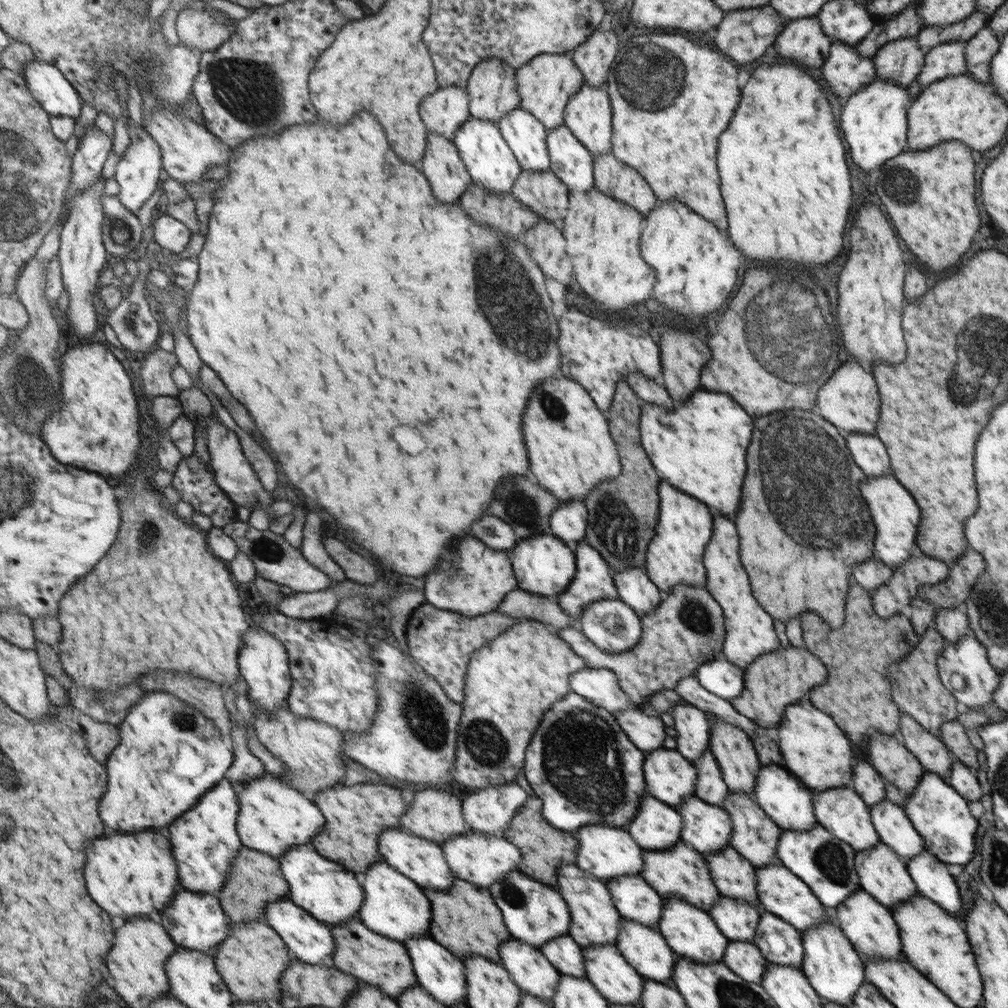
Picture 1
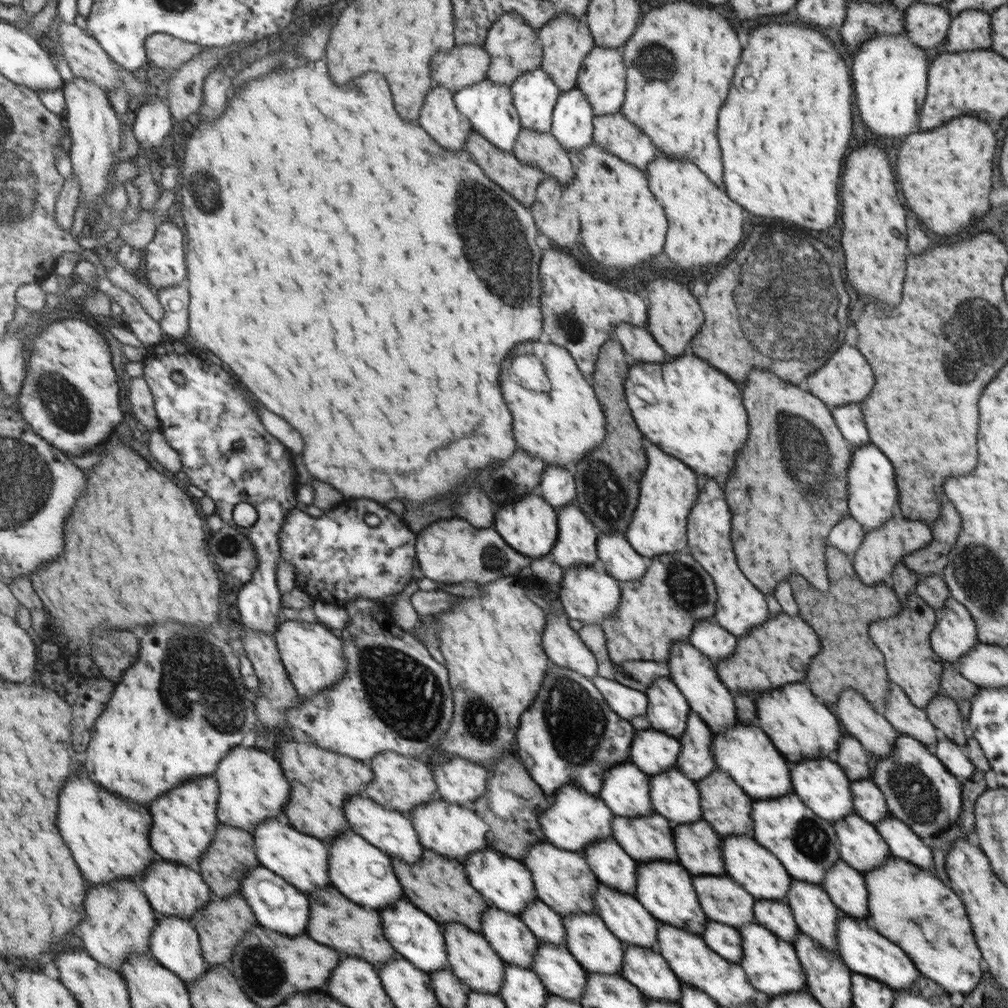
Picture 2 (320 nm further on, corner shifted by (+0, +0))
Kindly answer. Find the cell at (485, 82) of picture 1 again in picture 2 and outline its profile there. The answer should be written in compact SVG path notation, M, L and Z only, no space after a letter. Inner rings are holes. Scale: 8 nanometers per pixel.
M515 11L500 14L491 24L484 45L489 51L488 79L496 85L510 86L525 71L532 71L540 67L540 62L543 60L543 49L537 40L537 32L538 30L533 30L531 25L528 25L526 20Z

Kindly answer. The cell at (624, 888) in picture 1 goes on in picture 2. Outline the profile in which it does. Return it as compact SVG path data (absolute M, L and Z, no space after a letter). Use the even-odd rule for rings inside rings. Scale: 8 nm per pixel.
M615 839L592 842L583 850L588 867L599 883L622 893L633 895L636 888L636 861L616 843Z

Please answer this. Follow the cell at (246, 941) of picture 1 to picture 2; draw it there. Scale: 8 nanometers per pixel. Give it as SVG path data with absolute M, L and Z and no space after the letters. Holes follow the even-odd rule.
M241 892L228 897L215 897L205 907L200 908L191 918L191 923L200 933L202 951L208 963L214 965L227 965L233 956L236 946L244 939L247 931L252 931L255 925L259 925L253 912L252 905Z

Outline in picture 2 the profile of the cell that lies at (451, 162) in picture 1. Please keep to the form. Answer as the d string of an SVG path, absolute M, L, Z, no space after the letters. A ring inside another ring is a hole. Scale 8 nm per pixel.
M435 85L422 106L419 124L446 149L458 153L465 148L474 126L460 111L455 95L443 85Z

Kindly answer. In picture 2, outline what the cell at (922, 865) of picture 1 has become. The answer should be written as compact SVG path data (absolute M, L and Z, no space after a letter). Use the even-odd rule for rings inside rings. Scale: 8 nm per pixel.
M891 814L884 816L875 824L880 837L888 844L890 854L894 857L909 861L919 868L931 866L931 852L929 848L915 836L915 833L903 821Z

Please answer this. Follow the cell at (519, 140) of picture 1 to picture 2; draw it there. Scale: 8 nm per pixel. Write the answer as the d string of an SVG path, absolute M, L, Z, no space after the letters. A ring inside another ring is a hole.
M540 67L525 71L510 84L511 101L518 112L521 129L550 132L551 110L560 90Z

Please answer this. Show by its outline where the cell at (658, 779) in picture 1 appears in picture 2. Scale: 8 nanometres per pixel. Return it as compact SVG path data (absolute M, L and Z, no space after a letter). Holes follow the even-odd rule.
M655 729L635 730L630 761L647 776L675 767L680 743L675 737Z

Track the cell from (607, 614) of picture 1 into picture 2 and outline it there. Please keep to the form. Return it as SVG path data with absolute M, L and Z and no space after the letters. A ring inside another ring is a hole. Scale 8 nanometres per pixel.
M575 565L573 568L562 570L563 578L558 586L558 596L563 607L564 614L573 620L579 620L584 625L601 624L604 618L612 615L619 607L620 590L618 581L607 573L599 574L590 566Z

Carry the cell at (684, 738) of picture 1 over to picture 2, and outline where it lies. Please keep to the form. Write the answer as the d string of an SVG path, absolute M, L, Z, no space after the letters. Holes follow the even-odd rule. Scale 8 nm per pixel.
M657 677L644 690L647 706L644 716L651 729L679 738L687 730L691 707L670 677Z

